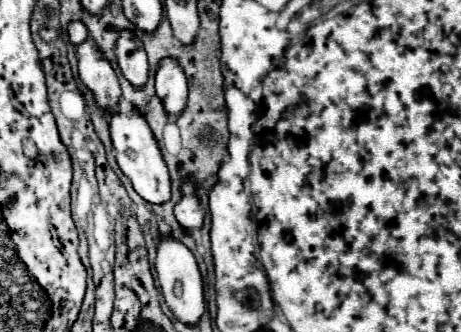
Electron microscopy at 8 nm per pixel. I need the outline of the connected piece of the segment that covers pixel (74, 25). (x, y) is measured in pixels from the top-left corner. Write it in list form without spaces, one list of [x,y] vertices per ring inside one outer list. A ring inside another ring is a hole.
[[[72,20],[68,24],[68,38],[72,44],[78,44],[78,42],[84,42],[88,38],[88,28],[80,22],[80,20]]]

